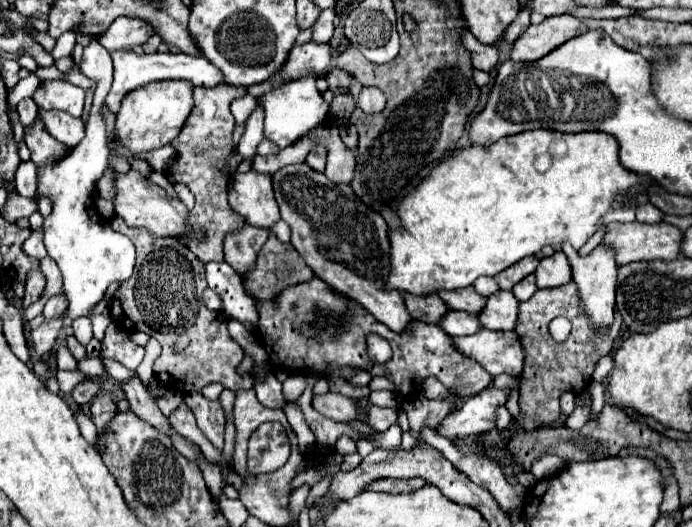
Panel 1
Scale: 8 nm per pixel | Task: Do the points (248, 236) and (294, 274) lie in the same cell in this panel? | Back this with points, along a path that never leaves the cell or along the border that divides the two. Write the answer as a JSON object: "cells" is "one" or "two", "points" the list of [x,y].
{"cells":"two","points":[[242,275],[249,274],[250,270],[254,269],[260,250],[262,249],[262,246],[266,243],[266,240],[268,239],[268,236],[271,233]]}

